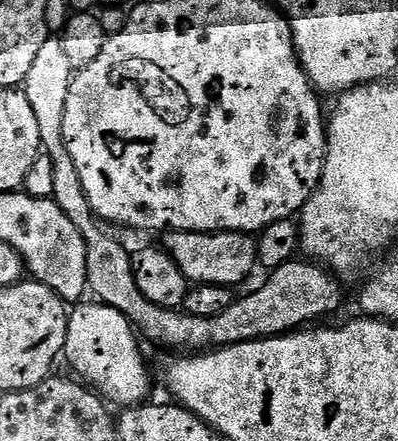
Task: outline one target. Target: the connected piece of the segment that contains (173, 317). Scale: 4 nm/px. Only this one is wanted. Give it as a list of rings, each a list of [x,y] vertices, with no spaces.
[[[50,36],[40,48],[39,55],[28,72],[24,89],[32,108],[35,109],[36,120],[39,121],[43,153],[49,155],[52,160],[55,173],[53,200],[84,236],[89,278],[87,287],[97,301],[120,311],[144,338],[146,336],[156,344],[174,348],[178,350],[176,352],[204,352],[232,344],[275,338],[297,331],[313,323],[310,321],[339,308],[342,302],[342,286],[338,282],[340,280],[324,266],[310,260],[286,262],[278,270],[271,271],[264,285],[248,296],[241,295],[216,317],[196,317],[182,310],[161,309],[159,305],[144,300],[136,285],[133,257],[116,239],[102,230],[104,228],[88,204],[87,194],[80,184],[79,173],[76,172],[76,166],[63,138],[64,108],[73,75],[71,58],[61,39]]]

